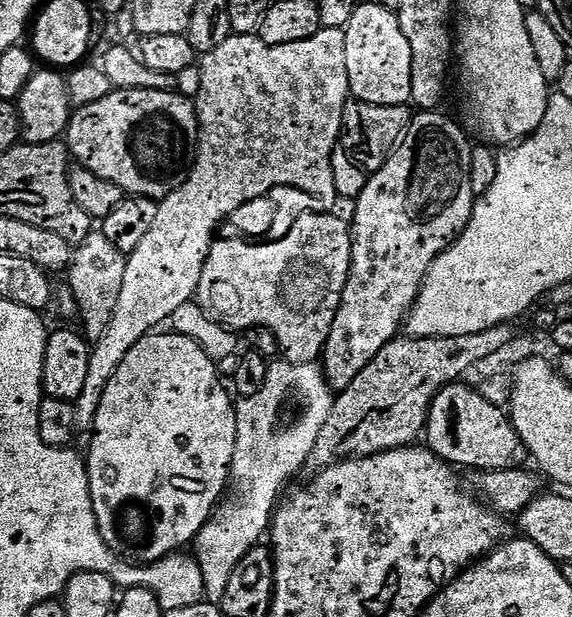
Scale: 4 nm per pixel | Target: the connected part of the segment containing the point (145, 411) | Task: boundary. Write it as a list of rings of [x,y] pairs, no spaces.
[[[149,334],[140,339],[126,354],[126,358],[122,358],[122,366],[118,366],[118,370],[114,370],[114,374],[108,379],[108,384],[104,387],[102,394],[102,402],[98,406],[90,429],[92,445],[89,446],[88,452],[86,451],[90,498],[94,502],[98,530],[102,534],[106,546],[110,546],[110,550],[114,550],[117,555],[138,565],[150,564],[166,558],[172,552],[187,549],[195,541],[196,535],[202,530],[205,522],[212,519],[214,509],[221,503],[222,497],[229,487],[234,446],[236,445],[236,406],[230,392],[230,397],[228,397],[228,392],[224,389],[219,374],[216,373],[217,361],[208,357],[203,352],[202,346],[189,337],[177,334],[160,335]]]

